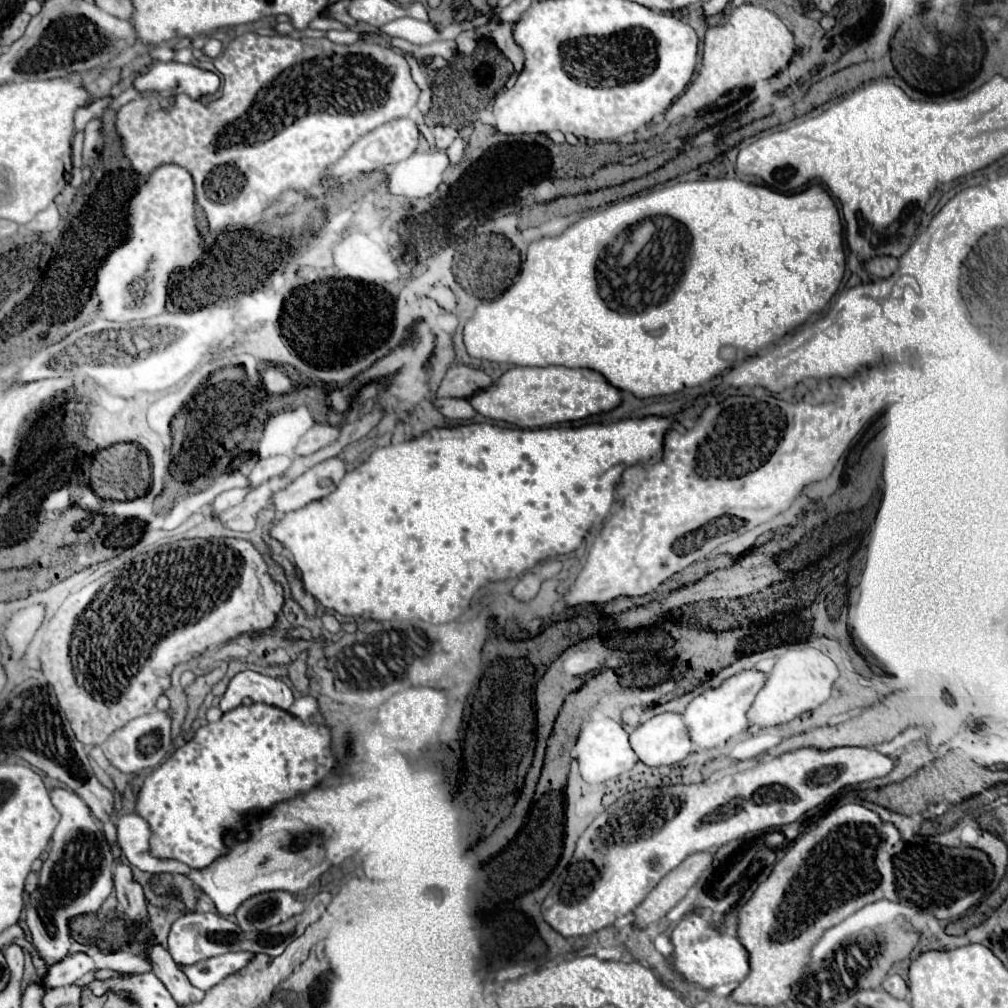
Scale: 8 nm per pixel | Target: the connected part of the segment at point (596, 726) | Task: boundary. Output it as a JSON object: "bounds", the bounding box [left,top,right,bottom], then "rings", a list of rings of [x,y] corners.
{"bounds":[575,718,637,784],"rings":[[[611,718],[587,720],[583,724],[579,740],[575,744],[575,756],[579,760],[581,776],[589,784],[599,784],[609,778],[615,778],[621,772],[635,766],[635,762],[637,762],[637,756],[633,752],[633,748],[629,746],[629,734],[627,734],[625,726],[617,720],[611,720]]]}

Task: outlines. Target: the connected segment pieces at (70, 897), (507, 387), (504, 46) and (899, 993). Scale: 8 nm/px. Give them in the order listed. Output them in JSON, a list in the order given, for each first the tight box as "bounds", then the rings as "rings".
[{"bounds":[25,788,113,964],"rings":[[[53,788],[49,790],[49,798],[59,810],[61,820],[53,832],[49,858],[39,872],[39,888],[25,904],[25,912],[35,950],[47,964],[55,964],[69,954],[73,940],[69,922],[75,916],[97,912],[113,892],[113,854],[101,826],[95,824],[89,808],[77,794]]]},{"bounds":[467,366,621,428],"rings":[[[511,366],[503,372],[495,384],[477,390],[467,402],[485,418],[503,420],[515,424],[517,428],[539,428],[557,422],[581,420],[597,412],[607,412],[615,408],[621,398],[619,390],[607,384],[607,380],[587,368],[565,368],[565,366],[545,366],[545,368],[521,368]]]},{"bounds":[475,14,525,88],"rings":[[[495,14],[491,16],[491,20],[485,24],[485,26],[477,26],[475,28],[475,34],[477,36],[487,36],[491,38],[499,50],[515,64],[515,72],[512,74],[505,84],[506,88],[512,87],[516,80],[519,72],[523,70],[525,66],[525,56],[523,56],[523,50],[515,44],[513,40],[513,26],[509,22],[501,22],[501,18]]]},{"bounds":[883,974,909,998],"rings":[[[899,974],[887,976],[885,982],[883,982],[883,988],[885,988],[889,994],[897,996],[897,998],[907,998],[907,994],[909,994],[909,988],[907,988],[905,980],[903,980]]]}]

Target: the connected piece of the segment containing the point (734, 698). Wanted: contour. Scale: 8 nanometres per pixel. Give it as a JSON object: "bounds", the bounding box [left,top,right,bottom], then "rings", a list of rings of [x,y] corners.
{"bounds":[683,668,767,748],"rings":[[[747,668],[723,680],[717,688],[707,688],[699,696],[695,696],[687,706],[687,710],[683,712],[683,720],[691,740],[701,748],[715,748],[719,746],[719,742],[725,742],[737,734],[743,734],[749,728],[747,712],[755,696],[759,694],[759,690],[765,686],[765,682],[767,682],[765,672],[757,668]]]}

